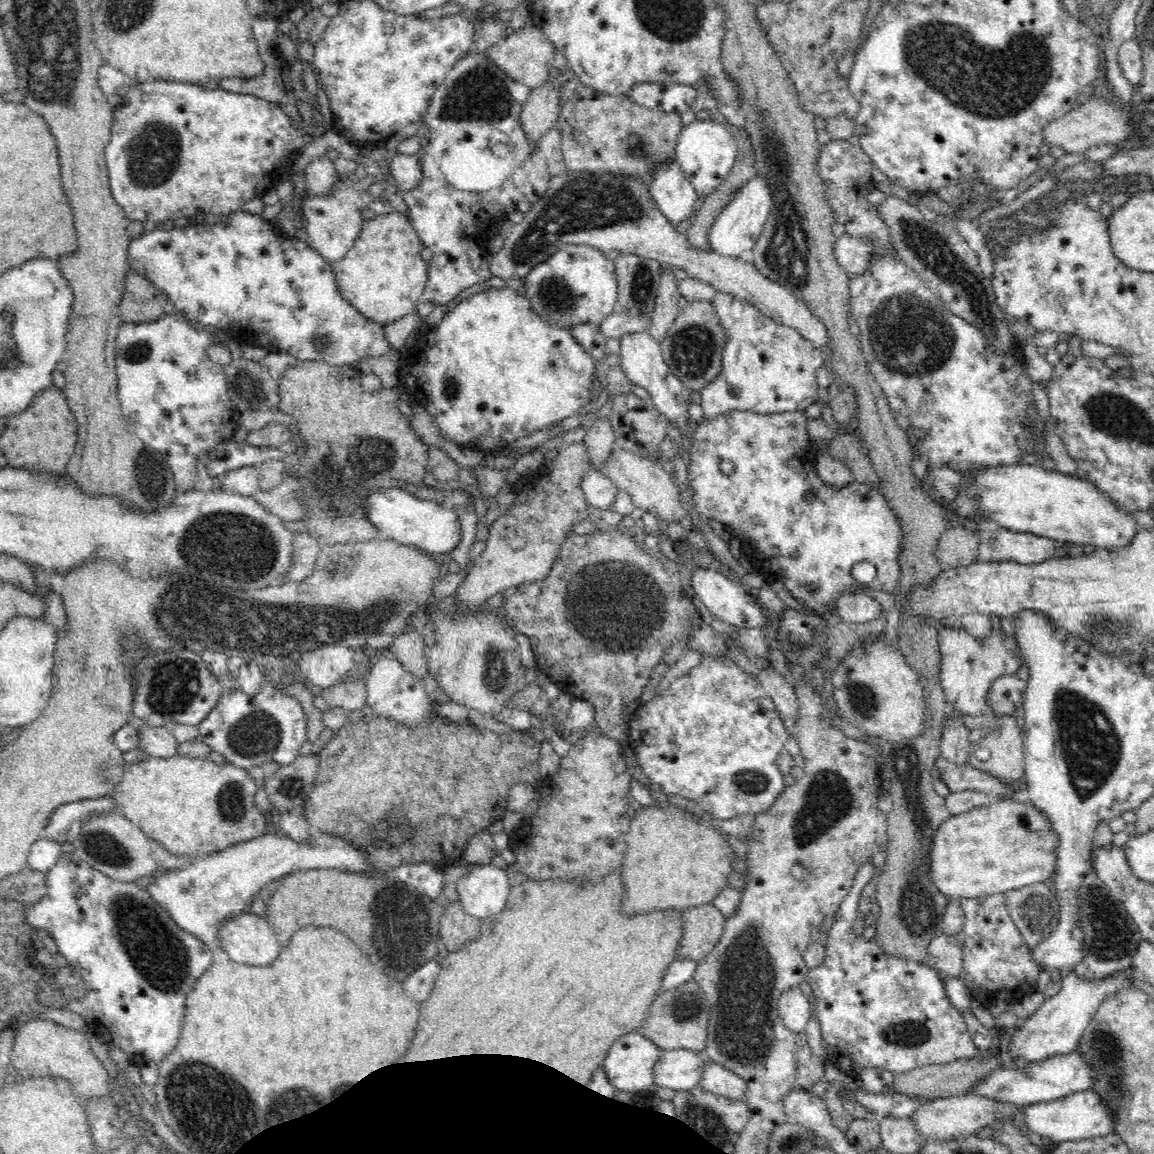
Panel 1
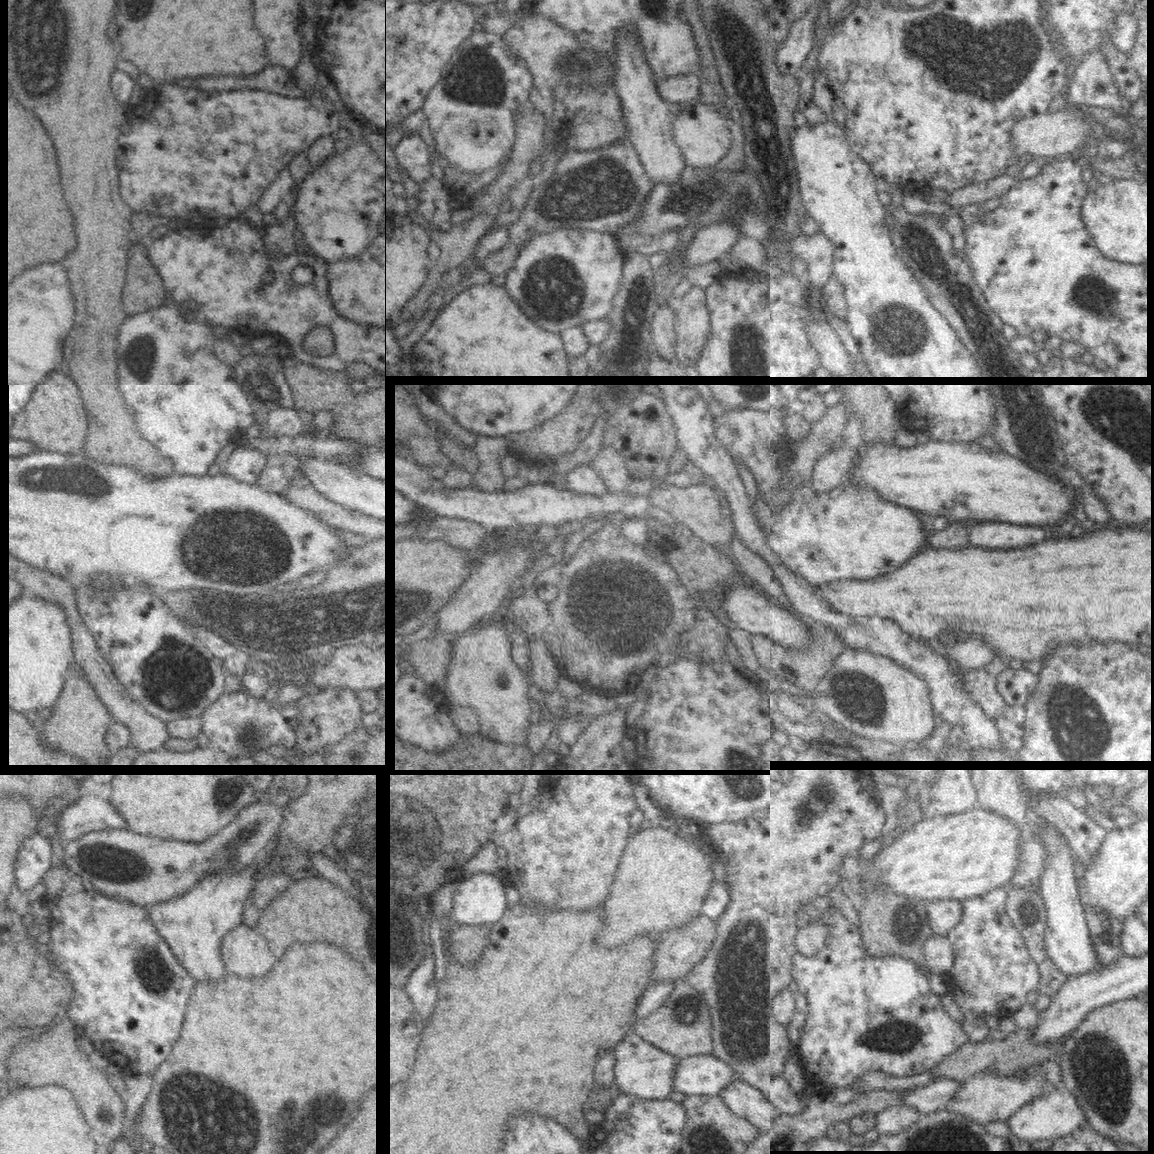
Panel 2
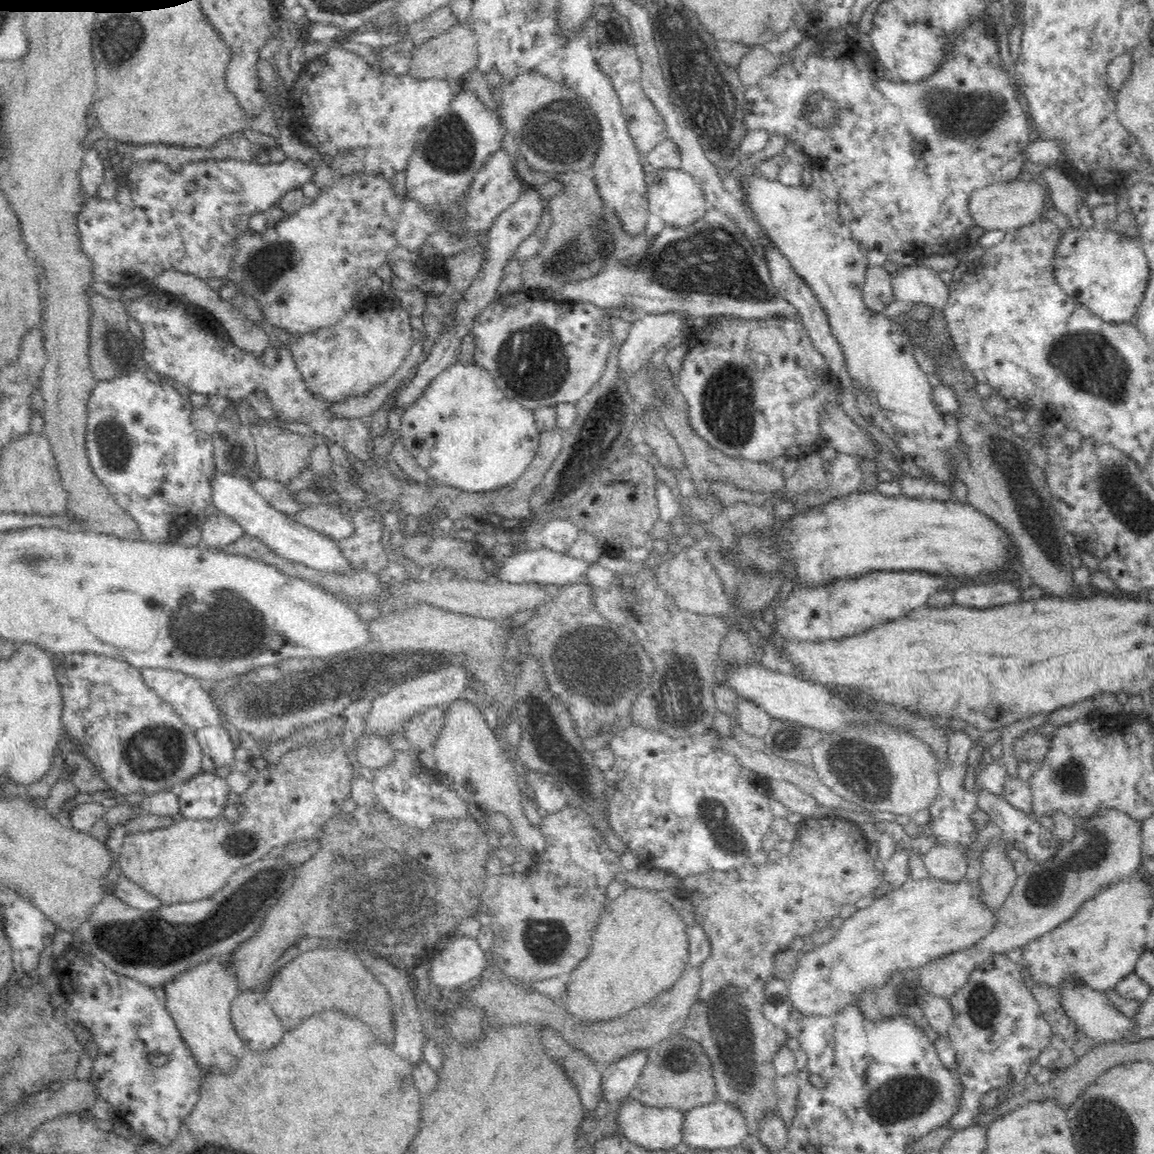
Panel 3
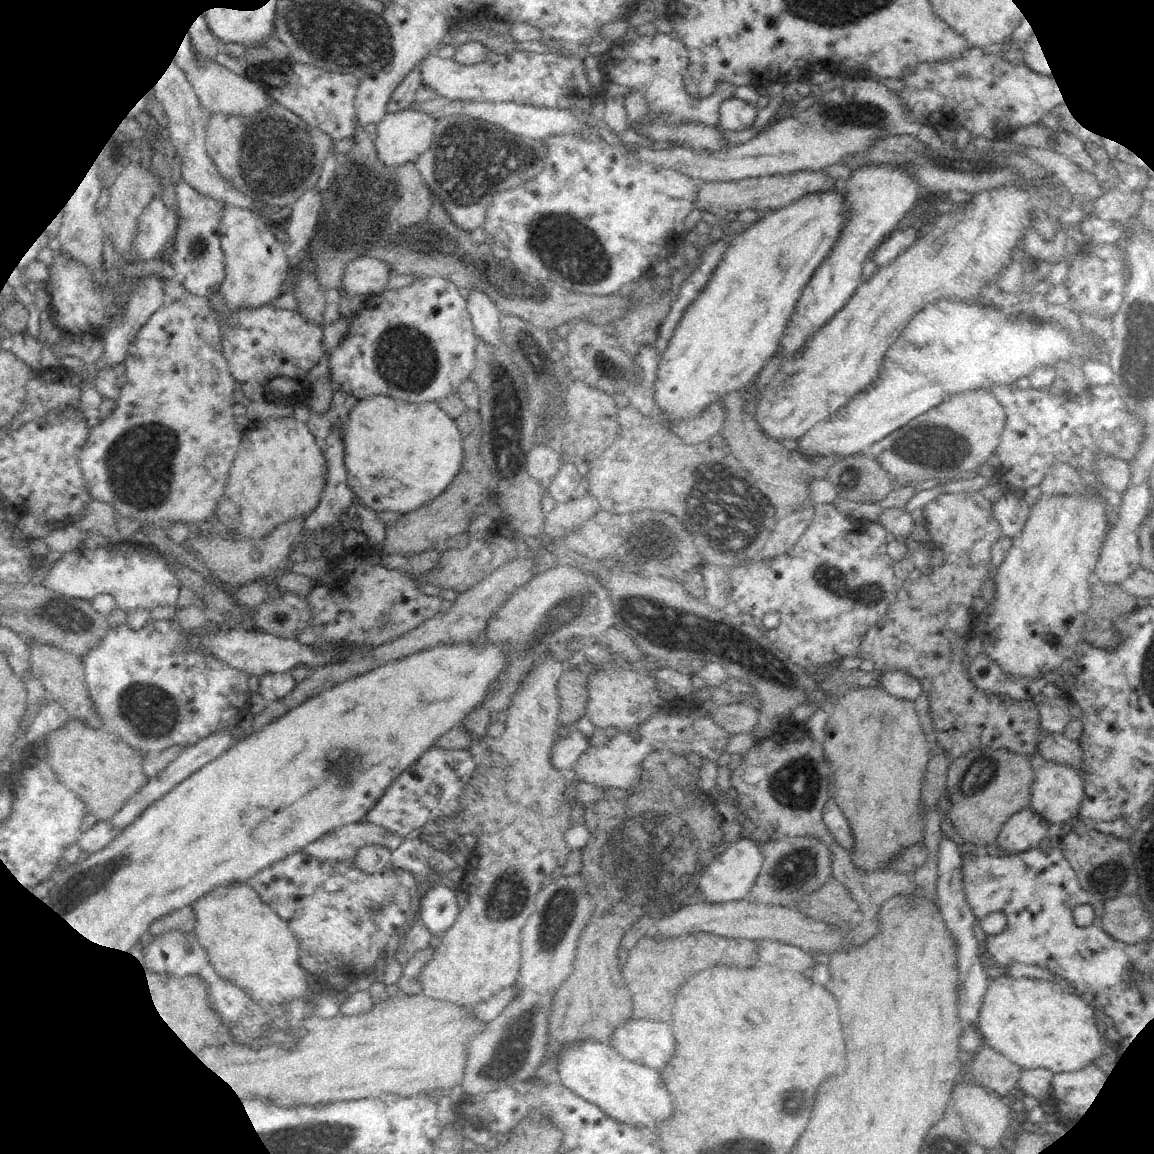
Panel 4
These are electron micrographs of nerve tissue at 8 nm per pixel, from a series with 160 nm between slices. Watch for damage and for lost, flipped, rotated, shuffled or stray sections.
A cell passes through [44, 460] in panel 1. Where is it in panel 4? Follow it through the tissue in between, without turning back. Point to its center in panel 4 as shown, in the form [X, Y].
[100, 768]

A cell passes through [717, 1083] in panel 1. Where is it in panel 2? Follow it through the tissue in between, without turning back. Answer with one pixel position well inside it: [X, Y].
[748, 1102]

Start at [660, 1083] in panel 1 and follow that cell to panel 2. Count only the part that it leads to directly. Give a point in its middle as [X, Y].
[700, 1074]

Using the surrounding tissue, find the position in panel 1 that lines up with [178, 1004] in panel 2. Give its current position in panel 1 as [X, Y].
[187, 999]

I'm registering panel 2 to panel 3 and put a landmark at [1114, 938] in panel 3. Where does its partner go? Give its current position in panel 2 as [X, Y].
[1109, 886]

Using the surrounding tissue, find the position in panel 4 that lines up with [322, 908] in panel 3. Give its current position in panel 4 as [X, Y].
[611, 903]

